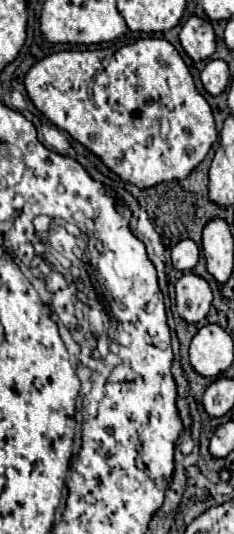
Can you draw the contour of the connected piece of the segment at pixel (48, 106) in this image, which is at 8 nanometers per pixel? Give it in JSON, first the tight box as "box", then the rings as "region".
{"box":[25,38,217,188],"region":[[[139,38],[131,44],[125,44],[121,48],[115,48],[115,46],[109,46],[109,48],[101,48],[101,50],[77,50],[77,52],[57,52],[57,54],[51,54],[47,58],[43,58],[41,62],[37,62],[25,76],[25,90],[31,98],[31,102],[35,104],[35,108],[51,122],[55,124],[57,128],[65,130],[71,134],[71,138],[79,144],[83,144],[87,150],[91,150],[95,156],[99,156],[99,160],[111,170],[115,172],[123,182],[129,182],[129,184],[135,184],[137,188],[153,188],[165,180],[183,180],[187,178],[197,166],[199,162],[207,156],[207,152],[211,150],[213,142],[217,140],[217,130],[215,130],[215,120],[213,120],[213,114],[211,114],[211,106],[207,104],[207,100],[197,92],[195,88],[195,82],[193,82],[193,76],[189,74],[181,54],[167,42],[167,40],[161,40],[161,38]]]}

